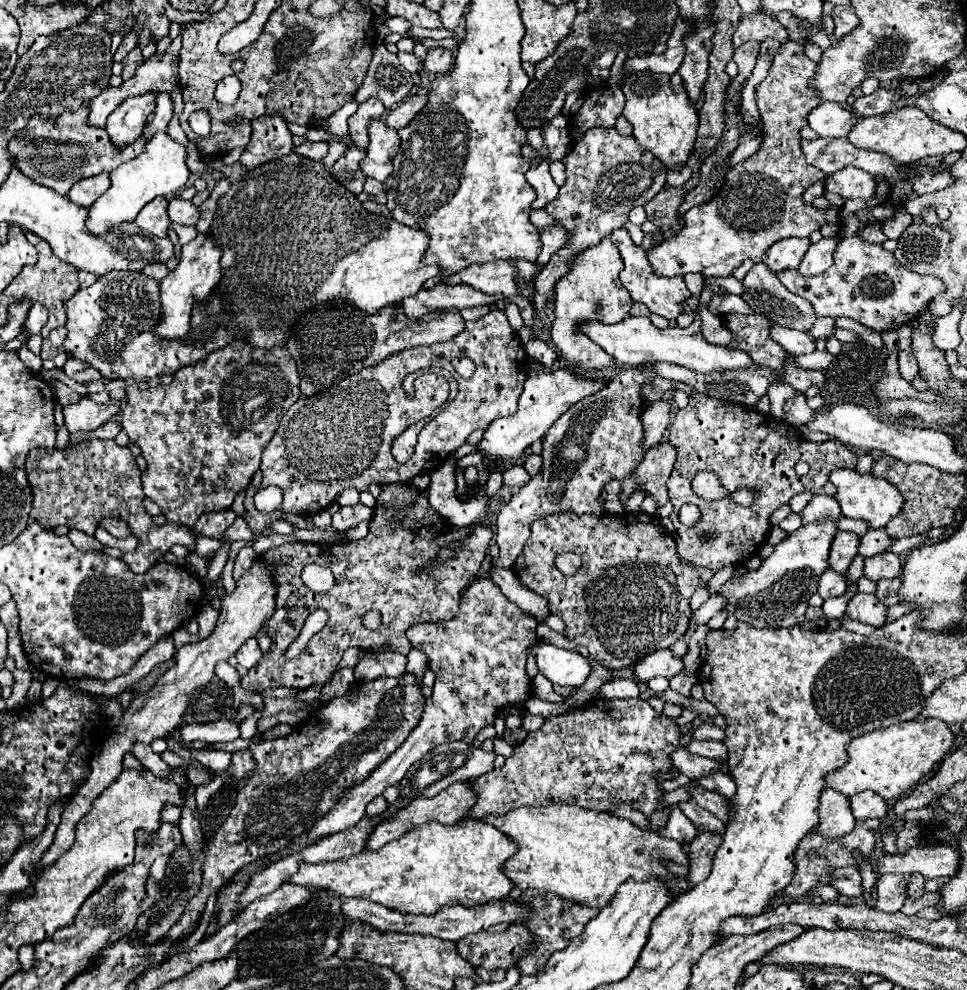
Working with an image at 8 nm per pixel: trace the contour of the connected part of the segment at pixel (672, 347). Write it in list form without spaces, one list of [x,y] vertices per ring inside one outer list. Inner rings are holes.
[[[695,316],[693,323],[685,329],[681,327],[667,327],[667,329],[657,329],[647,317],[627,317],[619,323],[613,323],[613,325],[605,325],[605,323],[599,323],[599,321],[589,321],[585,325],[581,325],[581,331],[591,339],[595,341],[601,349],[605,349],[617,365],[643,365],[643,363],[657,363],[657,361],[667,361],[667,363],[675,363],[675,365],[681,365],[681,367],[687,367],[691,371],[697,371],[697,373],[715,373],[715,371],[735,371],[735,369],[745,369],[745,367],[757,367],[749,355],[741,349],[729,349],[725,345],[713,345],[713,343],[707,343],[705,337],[701,335],[701,320],[698,316]]]

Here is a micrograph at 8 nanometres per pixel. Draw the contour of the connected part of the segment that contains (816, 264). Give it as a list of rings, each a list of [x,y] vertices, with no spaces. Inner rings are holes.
[[[823,237],[819,243],[813,243],[809,247],[809,251],[805,253],[797,271],[805,277],[813,277],[813,275],[829,269],[831,263],[833,263],[835,245],[837,245],[837,237]]]

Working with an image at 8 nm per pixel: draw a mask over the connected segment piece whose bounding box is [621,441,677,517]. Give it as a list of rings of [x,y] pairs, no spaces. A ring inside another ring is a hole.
[[[663,441],[661,445],[657,447],[651,447],[641,465],[637,467],[635,475],[623,483],[623,493],[621,493],[621,503],[625,503],[625,499],[633,493],[633,483],[641,483],[647,491],[651,491],[655,497],[657,497],[657,513],[655,517],[659,517],[659,507],[663,503],[667,503],[667,479],[669,479],[669,473],[673,471],[673,463],[675,463],[675,455],[677,455],[677,449],[669,443],[669,441]]]

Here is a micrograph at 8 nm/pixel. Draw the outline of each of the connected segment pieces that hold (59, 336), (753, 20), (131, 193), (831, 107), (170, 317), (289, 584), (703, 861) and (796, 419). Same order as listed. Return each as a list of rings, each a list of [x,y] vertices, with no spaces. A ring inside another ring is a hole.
[[[57,327],[49,333],[49,337],[43,341],[41,347],[41,359],[51,359],[59,369],[65,365],[65,361],[69,359],[63,343],[65,343],[65,335],[67,331],[63,327]]]
[[[743,15],[741,23],[733,35],[733,45],[739,47],[745,41],[765,41],[767,37],[777,39],[779,43],[785,43],[789,39],[789,35],[785,33],[785,27],[777,25],[775,19],[767,17],[767,15]]]
[[[157,131],[137,159],[131,159],[121,167],[113,169],[109,177],[111,177],[111,187],[89,207],[85,221],[87,229],[95,235],[107,233],[121,223],[135,221],[139,211],[155,197],[159,195],[167,197],[179,193],[189,177],[189,169],[185,165],[185,147],[175,143],[167,133]]]
[[[823,101],[807,117],[809,127],[819,137],[847,137],[847,133],[857,123],[855,115],[843,109],[839,103]]]
[[[197,235],[191,243],[183,245],[179,265],[161,281],[161,319],[153,327],[153,335],[159,335],[163,339],[183,339],[187,335],[195,299],[205,301],[211,295],[213,287],[221,281],[223,271],[219,267],[219,259],[221,249],[215,247],[215,241],[209,235]]]
[[[383,485],[383,495],[377,499],[375,505],[375,513],[369,525],[369,535],[357,541],[349,541],[349,543],[335,543],[335,545],[315,545],[315,543],[285,543],[281,547],[269,549],[261,555],[257,555],[257,559],[265,565],[265,569],[269,569],[273,581],[275,581],[275,613],[267,619],[267,635],[271,637],[271,649],[267,653],[263,653],[261,661],[249,669],[247,677],[241,679],[241,687],[243,689],[251,689],[251,691],[265,691],[269,687],[295,687],[295,689],[309,689],[313,685],[323,685],[331,679],[331,675],[335,673],[337,665],[341,663],[343,651],[351,645],[361,647],[363,651],[397,651],[401,655],[407,655],[411,651],[411,645],[405,639],[405,629],[415,625],[415,623],[429,623],[429,621],[447,621],[453,619],[459,611],[459,599],[461,599],[461,591],[473,583],[473,579],[477,577],[477,571],[481,567],[481,561],[485,559],[489,541],[491,541],[491,529],[485,525],[477,525],[475,533],[463,543],[463,547],[455,553],[455,557],[443,565],[439,565],[433,573],[421,573],[415,567],[427,565],[439,551],[439,547],[431,545],[429,541],[443,533],[447,529],[447,521],[437,515],[431,505],[427,503],[427,493],[425,491],[417,491],[417,489],[409,489],[405,485]],[[281,555],[285,555],[291,565],[287,563],[287,569],[283,567],[285,563],[277,561],[281,559]],[[307,563],[317,563],[323,567],[329,567],[335,575],[335,585],[327,591],[327,593],[313,593],[303,581],[301,581],[301,569]],[[317,607],[323,607],[329,611],[329,623],[325,625],[323,631],[315,633],[309,641],[309,645],[305,647],[305,651],[297,657],[287,661],[283,657],[283,651],[287,649],[287,645],[299,635],[303,621],[307,619],[307,615],[311,611],[315,611]],[[367,611],[381,611],[383,615],[383,623],[377,631],[369,631],[365,629],[365,625],[361,623],[363,615]]]
[[[707,831],[701,833],[693,839],[693,843],[689,845],[689,861],[691,861],[691,871],[689,871],[689,883],[691,887],[701,883],[709,873],[711,873],[711,863],[713,863],[713,855],[721,845],[721,833],[715,831]]]
[[[795,395],[793,399],[787,399],[783,409],[785,409],[787,423],[793,425],[793,427],[805,425],[811,419],[811,415],[813,415],[813,409],[809,409],[805,395]]]

